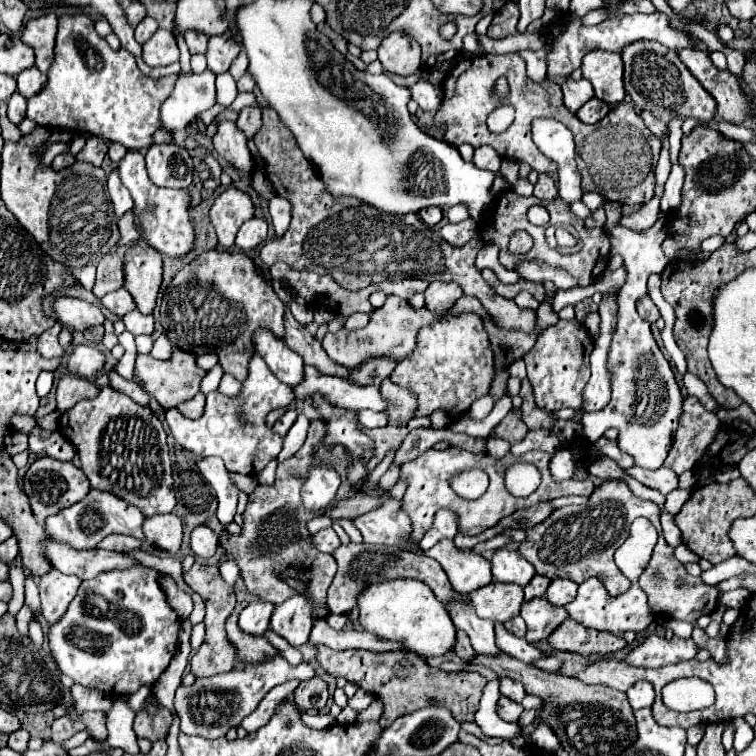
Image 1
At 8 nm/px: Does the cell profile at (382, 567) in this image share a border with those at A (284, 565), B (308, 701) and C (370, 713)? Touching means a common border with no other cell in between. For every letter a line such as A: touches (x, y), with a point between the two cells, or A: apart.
A: touches (331, 582)
B: apart
C: apart

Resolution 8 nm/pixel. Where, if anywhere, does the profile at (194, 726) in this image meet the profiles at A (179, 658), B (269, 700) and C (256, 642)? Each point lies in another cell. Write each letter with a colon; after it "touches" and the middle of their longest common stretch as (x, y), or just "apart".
A: touches (174, 695)
B: touches (265, 694)
C: touches (262, 662)

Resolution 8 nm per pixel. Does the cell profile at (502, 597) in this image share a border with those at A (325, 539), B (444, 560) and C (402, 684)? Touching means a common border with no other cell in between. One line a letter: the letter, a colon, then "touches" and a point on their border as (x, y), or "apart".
A: apart
B: touches (480, 587)
C: apart

